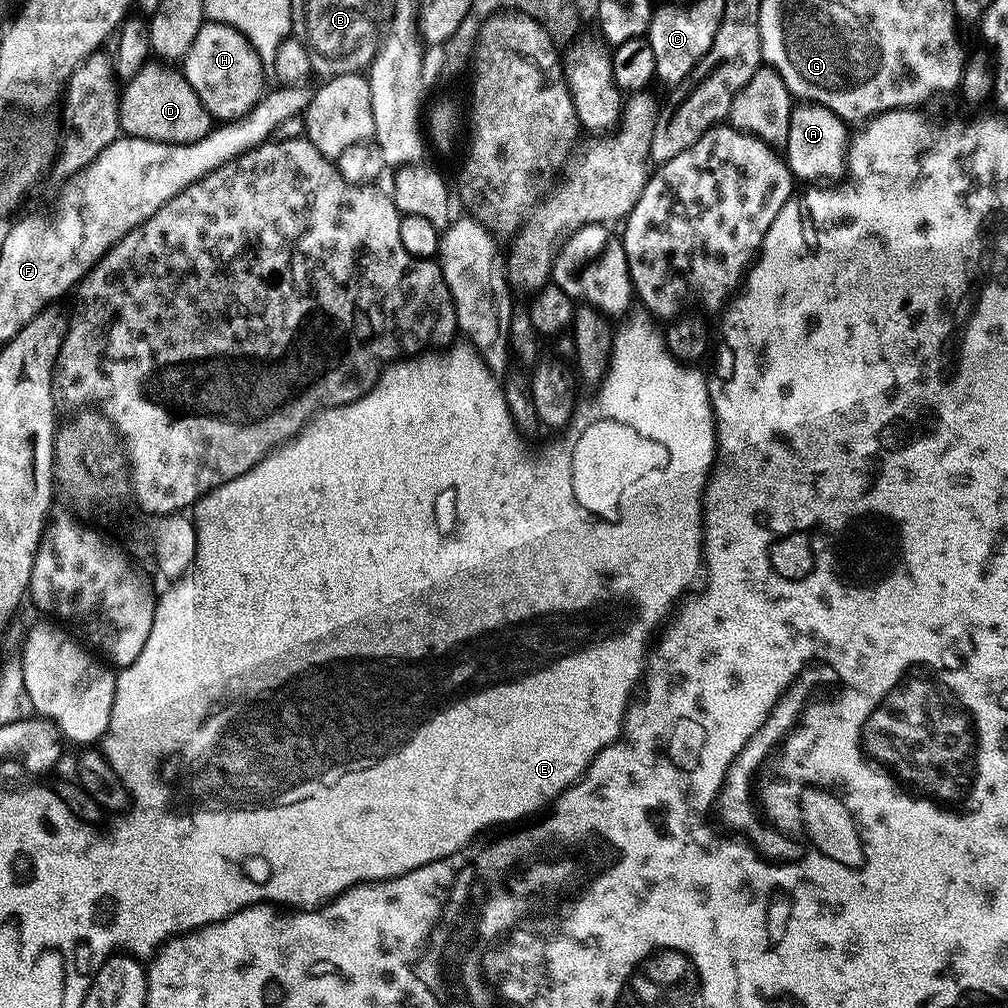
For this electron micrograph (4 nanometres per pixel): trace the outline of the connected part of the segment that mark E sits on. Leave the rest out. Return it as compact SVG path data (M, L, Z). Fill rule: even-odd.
M647 315L644 316L636 316L633 320L625 319L625 324L615 329L612 338L612 361L598 386L600 393L589 402L588 409L584 409L584 406L577 407L575 419L588 421L581 426L569 456L564 452L540 452L537 456L531 456L524 449L525 441L511 420L504 389L497 373L486 366L484 359L471 344L456 342L443 350L429 350L388 365L375 385L367 389L365 396L360 396L357 400L356 397L349 399L348 403L337 408L324 409L308 421L295 440L280 445L269 452L266 459L259 460L253 468L246 470L246 474L218 486L213 492L208 492L196 501L194 523L197 550L192 567L180 579L167 585L169 588L161 594L160 600L158 596L155 601L154 626L150 626L150 638L146 638L142 654L138 654L138 658L134 658L130 666L119 669L113 713L110 714L108 732L102 739L102 752L131 793L131 804L144 804L144 812L160 812L160 820L176 820L176 828L152 828L152 844L176 844L176 860L168 860L168 868L160 868L160 884L168 884L168 876L184 876L184 884L192 884L192 924L196 929L230 918L234 913L255 904L311 910L327 904L329 900L335 900L348 888L359 884L373 884L379 880L394 880L430 862L453 856L469 847L479 832L496 828L499 824L512 824L539 808L547 809L571 784L575 784L583 776L585 770L592 765L593 758L602 749L620 739L624 731L624 717L628 715L628 709L634 700L632 691L635 688L637 691L641 683L650 645L658 629L673 615L674 609L685 595L683 592L699 576L701 579L702 569L705 567L704 489L708 486L708 478L712 475L718 459L716 417L712 415L712 399L708 393L709 377L705 373L703 376L699 367L685 366L676 360L668 352L665 333L656 329L657 325Z

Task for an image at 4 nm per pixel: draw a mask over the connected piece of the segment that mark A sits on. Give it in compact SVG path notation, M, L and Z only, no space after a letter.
M800 102L792 109L790 134L782 155L788 161L788 169L797 181L840 182L848 172L849 143L850 128L845 121L838 119L830 109L821 104Z

